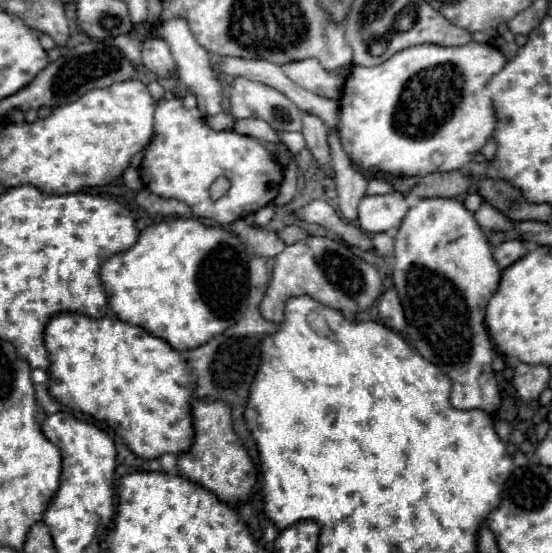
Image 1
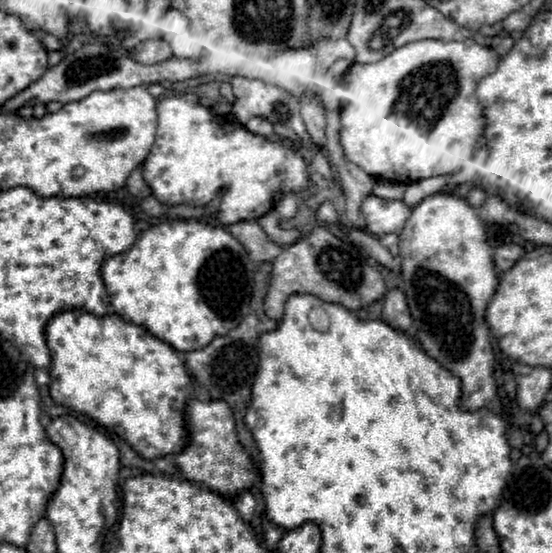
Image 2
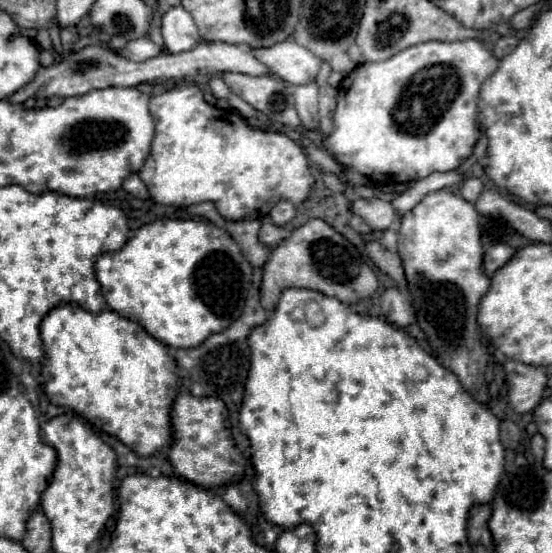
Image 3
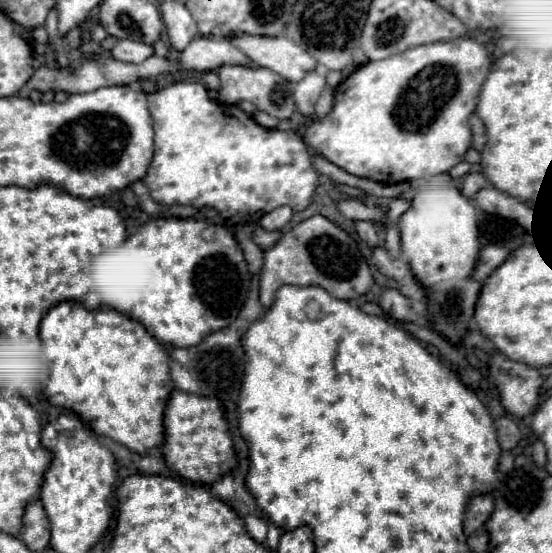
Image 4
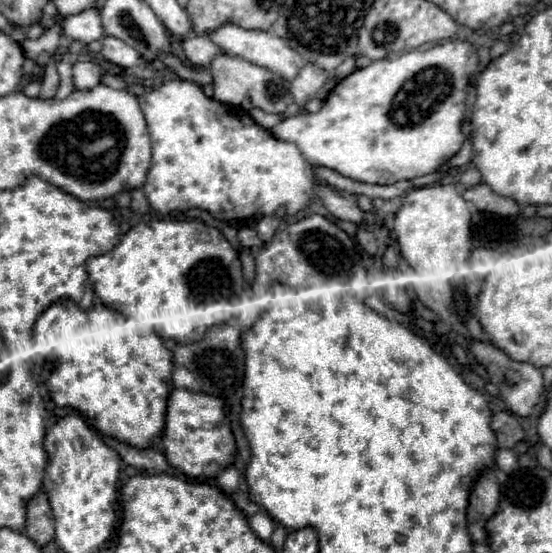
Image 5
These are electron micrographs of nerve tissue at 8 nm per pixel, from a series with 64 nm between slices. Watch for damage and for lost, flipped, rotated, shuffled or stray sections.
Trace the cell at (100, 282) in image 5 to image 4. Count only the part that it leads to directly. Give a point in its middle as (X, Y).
(182, 278)

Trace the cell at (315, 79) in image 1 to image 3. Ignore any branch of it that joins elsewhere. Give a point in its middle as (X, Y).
(292, 63)

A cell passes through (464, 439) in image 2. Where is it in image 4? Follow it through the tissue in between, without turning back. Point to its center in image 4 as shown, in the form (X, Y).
(352, 427)

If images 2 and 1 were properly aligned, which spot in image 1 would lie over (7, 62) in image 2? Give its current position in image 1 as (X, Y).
(3, 61)

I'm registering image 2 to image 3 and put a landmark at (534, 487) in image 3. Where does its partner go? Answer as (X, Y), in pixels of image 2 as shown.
(538, 488)

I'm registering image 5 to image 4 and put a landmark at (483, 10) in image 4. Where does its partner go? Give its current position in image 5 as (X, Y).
(478, 11)

